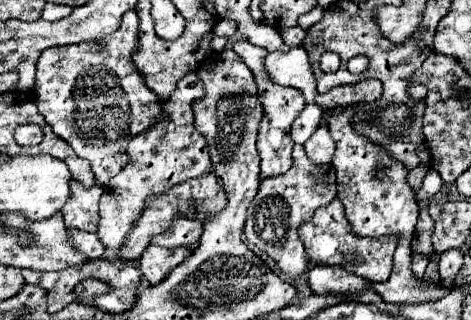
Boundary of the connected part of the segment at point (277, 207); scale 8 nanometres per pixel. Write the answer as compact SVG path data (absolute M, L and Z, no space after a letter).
M295 145L293 167L285 175L269 177L259 183L259 191L247 209L245 237L263 253L273 257L279 269L283 269L289 277L297 277L305 271L309 263L303 251L303 243L297 235L297 227L303 221L311 219L315 209L331 203L335 195L337 195L337 187L335 187L333 165L311 165L303 151L303 145Z

